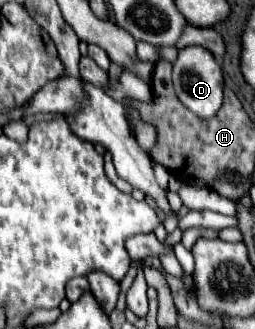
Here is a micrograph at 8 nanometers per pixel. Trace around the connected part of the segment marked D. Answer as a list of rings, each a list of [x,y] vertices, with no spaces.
[[[187,46],[179,50],[177,60],[173,62],[173,88],[183,106],[187,106],[193,114],[201,118],[215,116],[223,102],[223,74],[211,52],[201,46]]]

